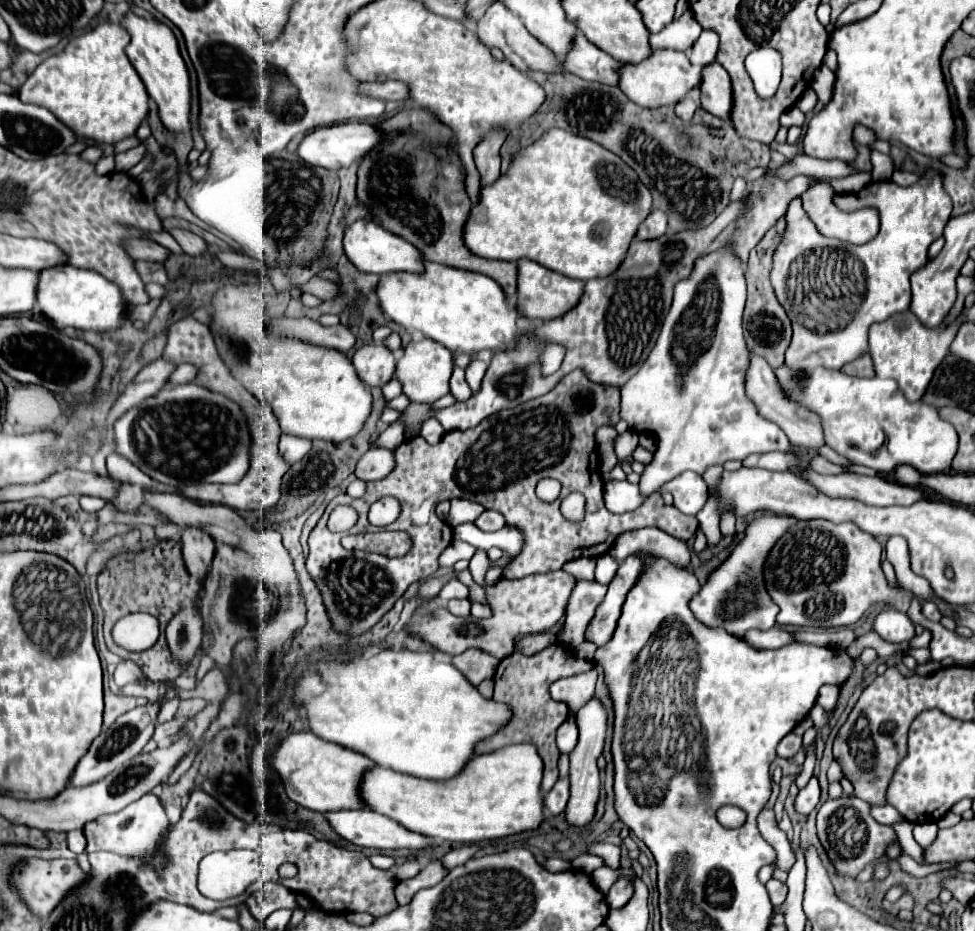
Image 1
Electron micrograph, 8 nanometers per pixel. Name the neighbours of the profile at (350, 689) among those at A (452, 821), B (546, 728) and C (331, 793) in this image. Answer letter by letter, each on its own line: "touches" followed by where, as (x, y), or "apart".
A: touches (426, 778)
B: touches (502, 728)
C: touches (343, 746)

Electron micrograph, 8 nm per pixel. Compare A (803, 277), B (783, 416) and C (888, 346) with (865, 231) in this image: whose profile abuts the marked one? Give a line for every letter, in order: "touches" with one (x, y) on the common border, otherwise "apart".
A: touches (836, 238)
B: apart
C: apart

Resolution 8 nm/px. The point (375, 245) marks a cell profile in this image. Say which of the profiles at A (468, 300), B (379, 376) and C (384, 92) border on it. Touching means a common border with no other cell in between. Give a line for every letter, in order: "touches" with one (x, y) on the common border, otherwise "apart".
A: touches (406, 271)
B: apart
C: apart

